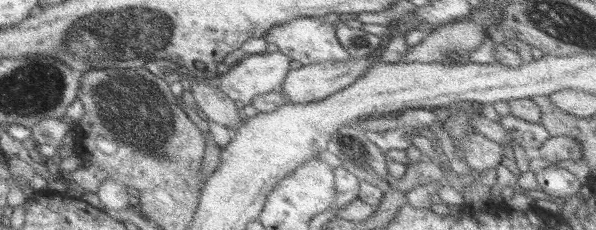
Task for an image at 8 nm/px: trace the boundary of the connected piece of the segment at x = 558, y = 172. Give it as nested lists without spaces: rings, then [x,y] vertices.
[[[551,164],[534,172],[538,189],[558,201],[561,197],[578,194],[579,182],[569,171]]]

